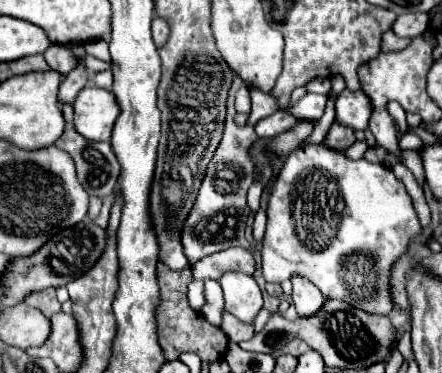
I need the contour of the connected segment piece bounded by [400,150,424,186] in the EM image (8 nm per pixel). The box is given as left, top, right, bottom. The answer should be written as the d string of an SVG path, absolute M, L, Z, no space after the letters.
M400 150L400 162L412 170L412 174L416 176L418 184L424 186L424 168L422 168L422 158L418 150Z

